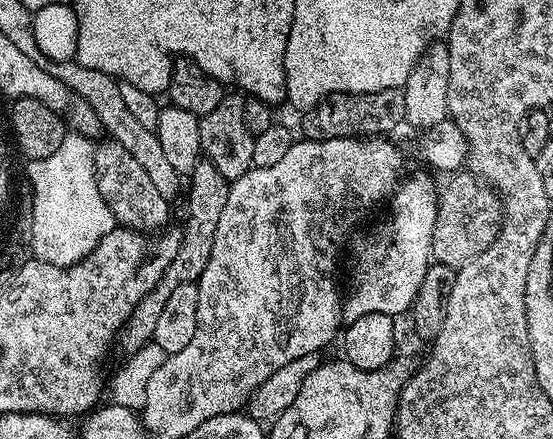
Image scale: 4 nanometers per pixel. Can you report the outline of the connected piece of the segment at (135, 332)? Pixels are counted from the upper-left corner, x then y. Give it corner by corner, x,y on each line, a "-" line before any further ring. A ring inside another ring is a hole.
201,160
187,179
188,215
184,218
184,226
182,225
178,256
170,260
170,268
162,272
162,280
158,280
156,288
140,301
138,308
134,308
131,318
124,323
124,329
118,338
118,346
125,350
125,355
136,354
140,348
152,342
154,324
158,324
158,315
170,297
170,292
174,292
178,284
199,283
202,272
206,272
206,264
210,264
210,252
214,248
214,232
218,232
222,208
226,208
229,185
230,180
222,176
222,172
218,172
218,168
207,160

